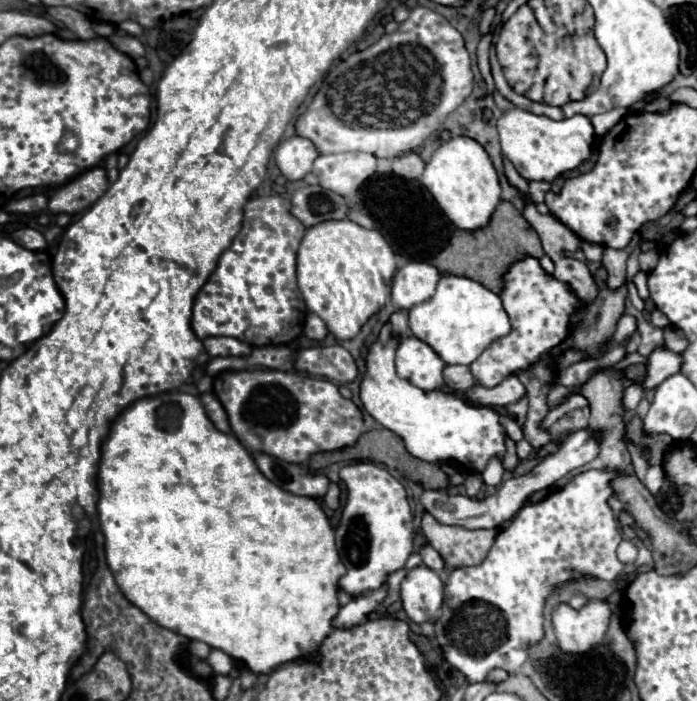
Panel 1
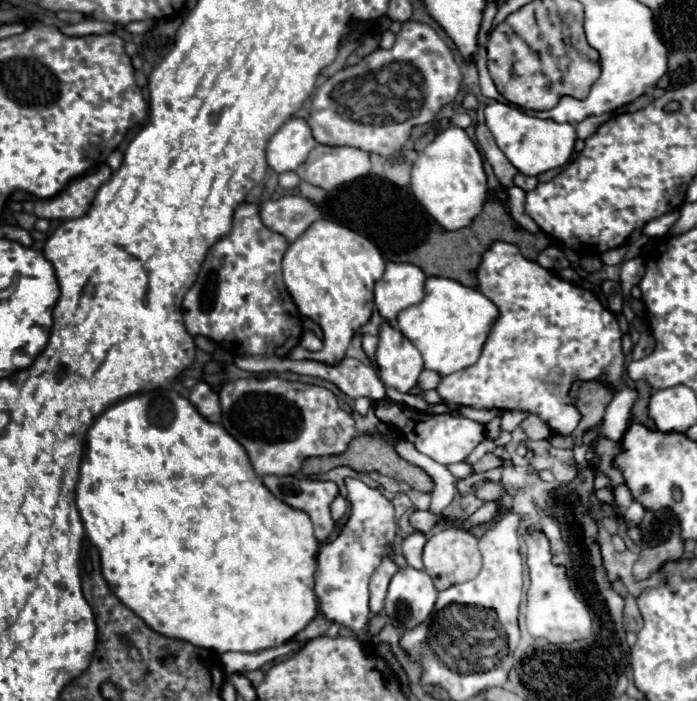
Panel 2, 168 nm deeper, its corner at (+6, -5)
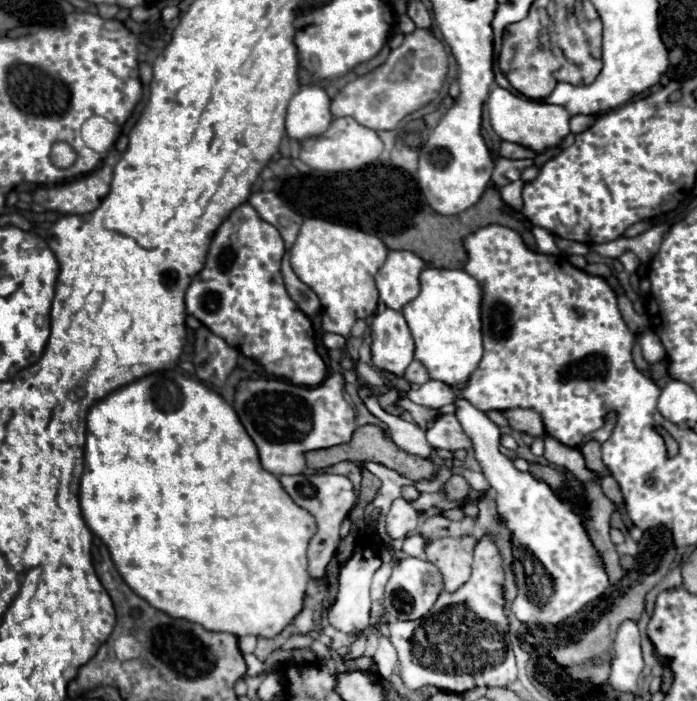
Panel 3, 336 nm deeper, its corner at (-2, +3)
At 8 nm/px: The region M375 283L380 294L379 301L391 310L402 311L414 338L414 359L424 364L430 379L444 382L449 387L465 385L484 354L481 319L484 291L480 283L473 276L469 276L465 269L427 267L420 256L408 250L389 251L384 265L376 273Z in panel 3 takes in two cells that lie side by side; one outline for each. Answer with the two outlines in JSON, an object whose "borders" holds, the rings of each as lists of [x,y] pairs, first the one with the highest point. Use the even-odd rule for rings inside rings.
{"borders":[[[[389,251],[375,277],[379,301],[391,310],[402,311],[405,304],[420,294],[420,275],[425,267],[424,260],[414,252]]],[[[425,267],[425,270],[421,272],[420,286],[420,294],[412,302],[405,304],[402,310],[402,315],[404,315],[416,346],[414,359],[424,364],[430,379],[444,382],[449,387],[463,386],[478,367],[484,354],[481,319],[483,288],[473,276],[469,276],[468,272],[465,272],[465,269],[434,267]]]]}

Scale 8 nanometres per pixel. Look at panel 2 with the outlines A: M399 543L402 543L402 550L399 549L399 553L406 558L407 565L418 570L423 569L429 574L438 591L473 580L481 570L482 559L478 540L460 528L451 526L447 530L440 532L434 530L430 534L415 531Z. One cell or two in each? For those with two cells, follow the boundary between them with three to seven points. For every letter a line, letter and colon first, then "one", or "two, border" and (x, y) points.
A: two, border (429, 534), (422, 548), (423, 568)

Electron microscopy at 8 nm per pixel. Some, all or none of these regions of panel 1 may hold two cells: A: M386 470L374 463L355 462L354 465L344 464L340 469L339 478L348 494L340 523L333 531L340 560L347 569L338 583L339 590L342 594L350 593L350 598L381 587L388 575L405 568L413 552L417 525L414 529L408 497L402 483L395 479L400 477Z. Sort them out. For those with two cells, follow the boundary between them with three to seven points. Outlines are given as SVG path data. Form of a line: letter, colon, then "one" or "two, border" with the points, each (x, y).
A: one

